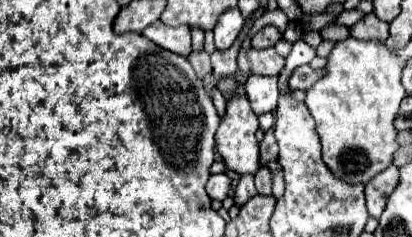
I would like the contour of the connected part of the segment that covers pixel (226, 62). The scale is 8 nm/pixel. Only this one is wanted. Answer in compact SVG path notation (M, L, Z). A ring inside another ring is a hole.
M248 20L246 26L244 26L244 30L240 32L240 38L238 38L228 50L216 50L216 52L212 54L212 76L224 78L224 76L234 76L234 74L236 74L236 70L238 70L238 68L236 68L236 56L238 56L240 44L242 44L242 40L246 38L250 26L252 26L252 22Z

